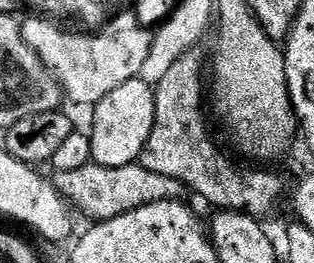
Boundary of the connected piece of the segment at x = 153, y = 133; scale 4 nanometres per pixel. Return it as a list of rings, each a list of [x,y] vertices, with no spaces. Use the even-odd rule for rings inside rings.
[[[193,50],[187,52],[182,58],[178,58],[178,62],[174,62],[174,66],[170,66],[170,70],[166,70],[166,75],[155,84],[154,91],[156,101],[154,102],[154,126],[150,130],[150,138],[144,147],[142,165],[146,170],[154,170],[154,174],[166,174],[166,178],[174,178],[178,182],[182,182],[189,193],[197,192],[206,203],[213,204],[213,209],[226,212],[244,212],[247,216],[265,218],[264,216],[270,215],[271,212],[279,206],[280,199],[284,196],[284,180],[280,176],[275,176],[272,172],[255,172],[252,168],[239,168],[239,166],[212,141],[212,136],[208,133],[208,124],[204,121],[204,108],[206,112],[206,60],[203,60],[198,53],[199,51]]]

